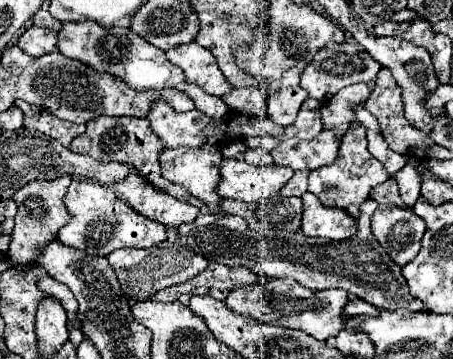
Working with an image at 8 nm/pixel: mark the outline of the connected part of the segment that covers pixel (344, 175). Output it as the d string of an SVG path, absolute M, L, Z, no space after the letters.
M349 127L347 133L341 139L339 157L333 165L319 167L311 171L309 175L309 191L319 197L319 201L325 207L335 207L347 211L353 219L359 217L359 205L369 197L371 187L387 181L391 175L385 171L383 163L379 163L369 151L367 151L367 139L365 139L365 127Z

